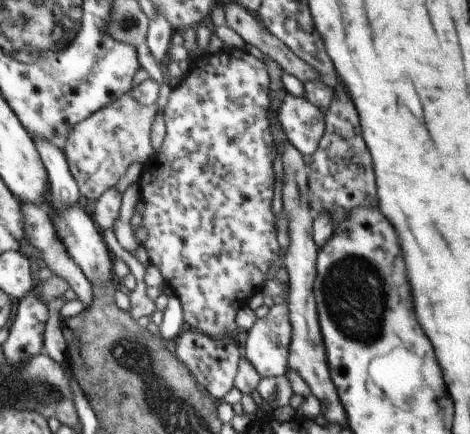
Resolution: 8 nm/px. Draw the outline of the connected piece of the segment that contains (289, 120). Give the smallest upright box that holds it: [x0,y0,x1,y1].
[278,93,325,156]

